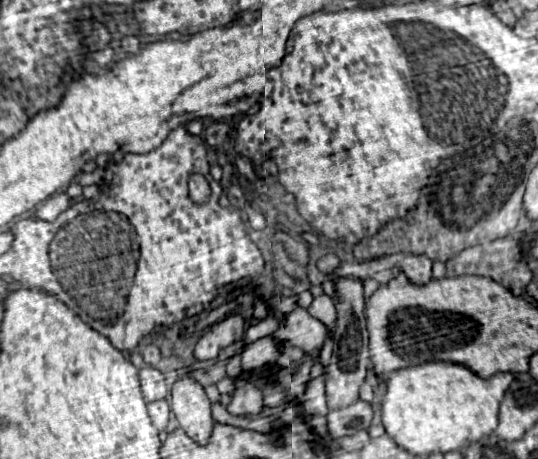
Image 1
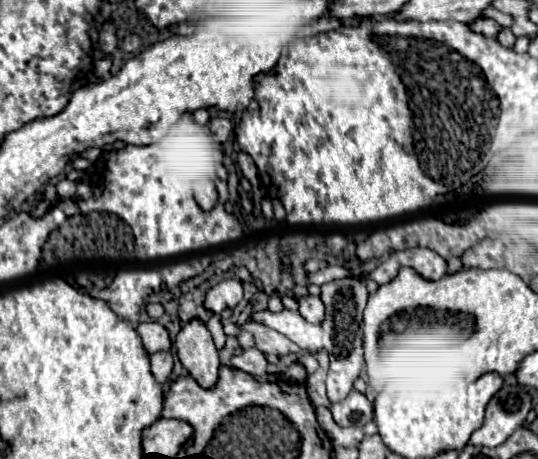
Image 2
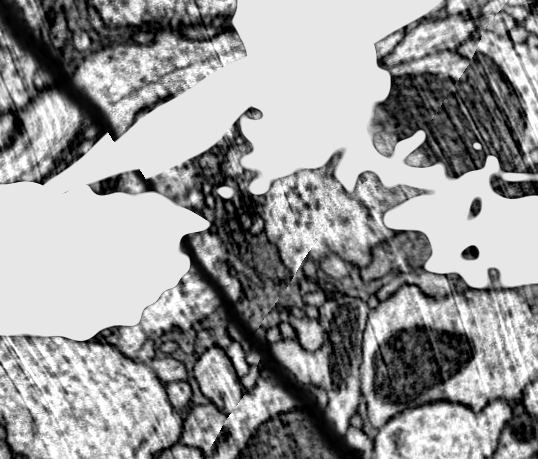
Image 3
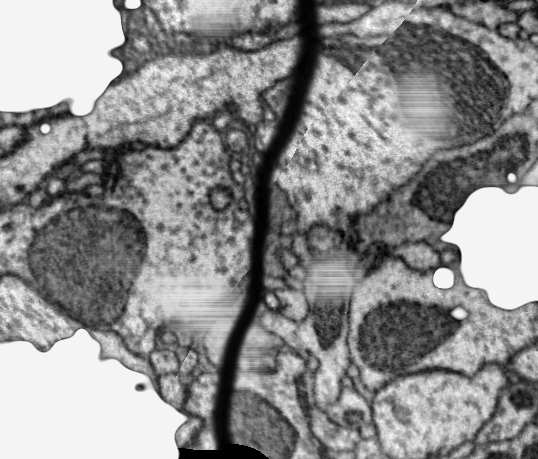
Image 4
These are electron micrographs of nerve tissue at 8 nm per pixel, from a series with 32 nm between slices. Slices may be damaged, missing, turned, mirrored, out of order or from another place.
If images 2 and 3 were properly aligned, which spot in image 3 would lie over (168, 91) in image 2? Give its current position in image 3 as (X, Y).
(123, 94)

